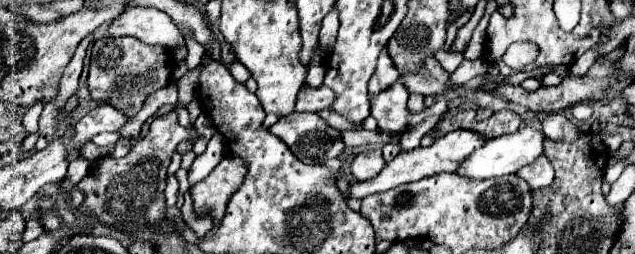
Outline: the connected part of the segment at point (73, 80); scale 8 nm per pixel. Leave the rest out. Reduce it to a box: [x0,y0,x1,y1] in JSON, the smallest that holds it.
[55,35,93,113]

